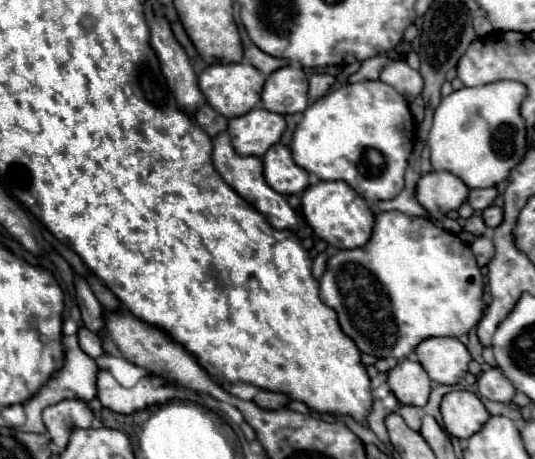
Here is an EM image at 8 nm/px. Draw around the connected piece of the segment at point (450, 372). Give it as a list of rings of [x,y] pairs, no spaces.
[[[427,338],[415,348],[419,364],[431,380],[439,384],[457,384],[467,374],[469,350],[457,338]]]

